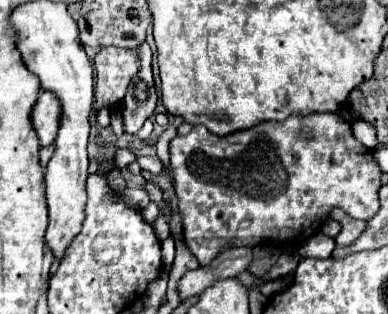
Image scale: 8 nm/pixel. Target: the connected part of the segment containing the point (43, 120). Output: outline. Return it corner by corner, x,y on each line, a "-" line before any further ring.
40,92
40,98
32,112
32,122
36,128
36,134
40,136
42,146
50,146
54,142
54,136
58,132
58,116
62,114
62,106
58,104
58,96
52,92

